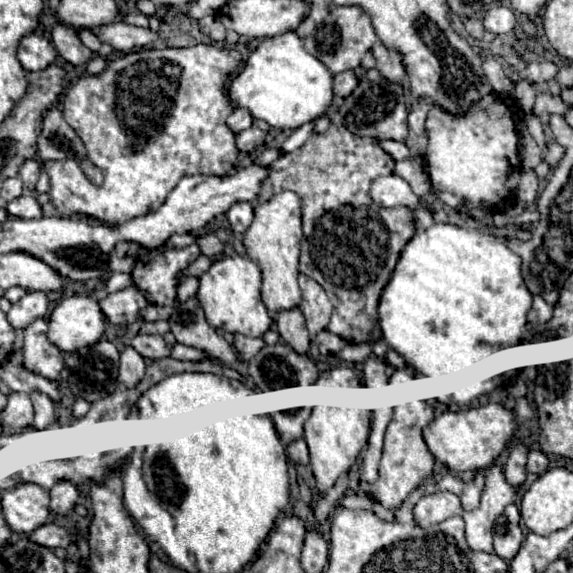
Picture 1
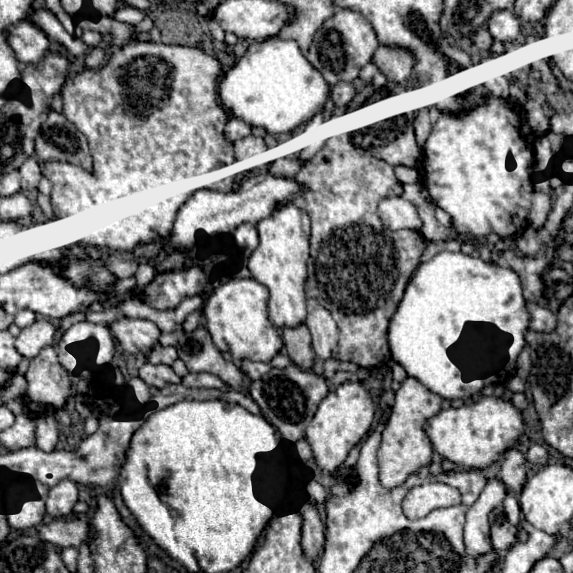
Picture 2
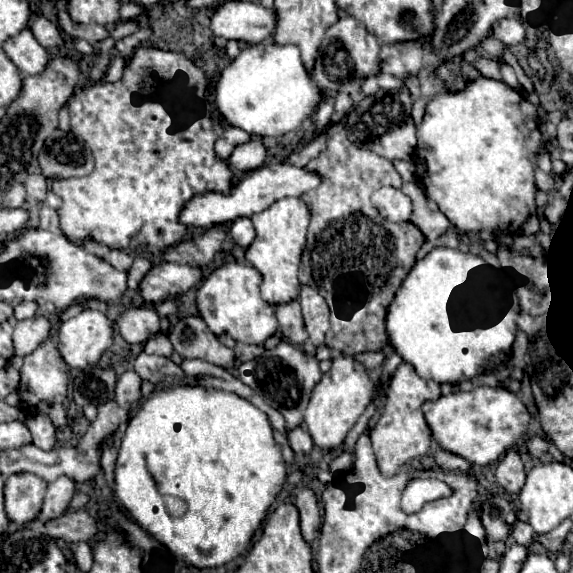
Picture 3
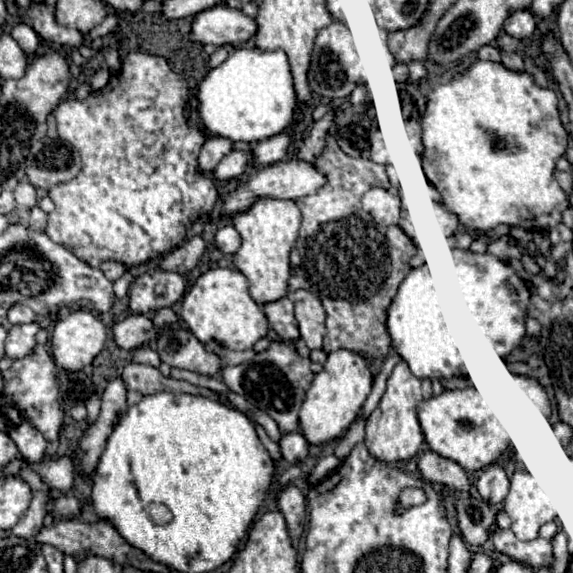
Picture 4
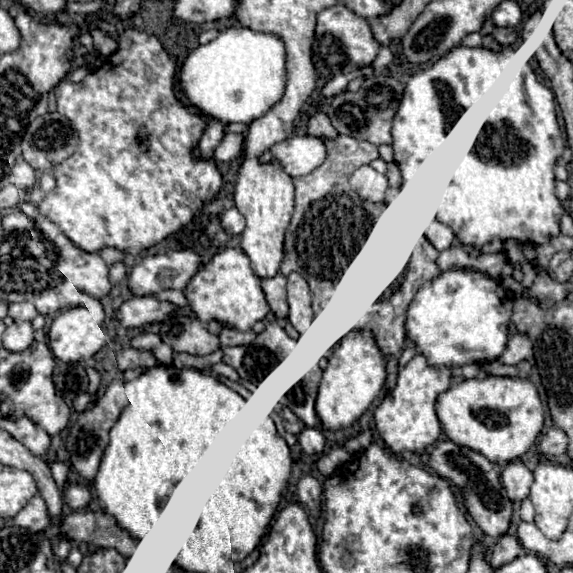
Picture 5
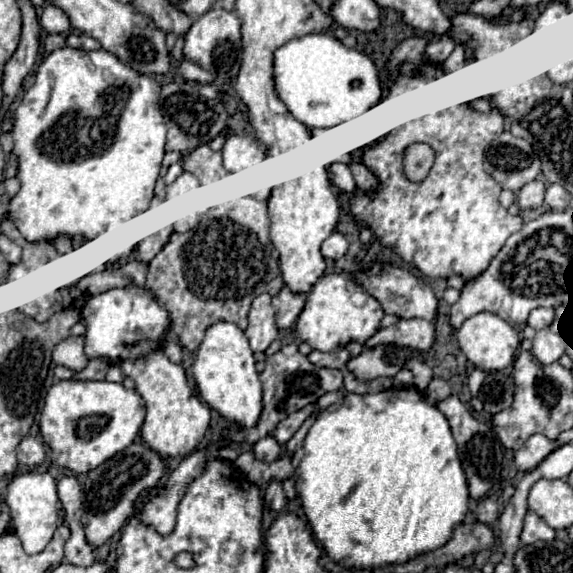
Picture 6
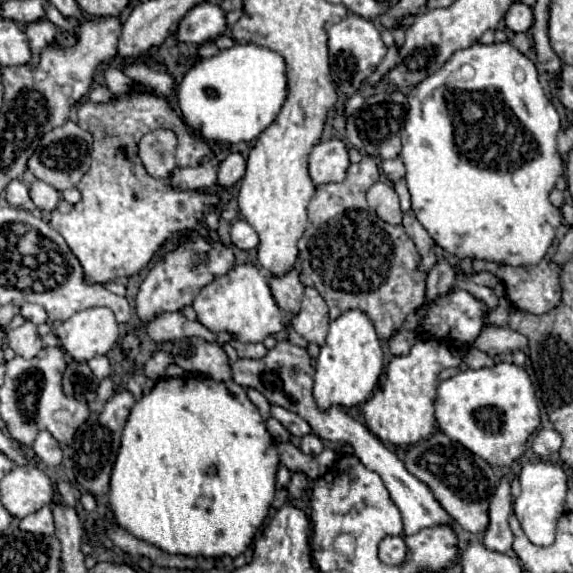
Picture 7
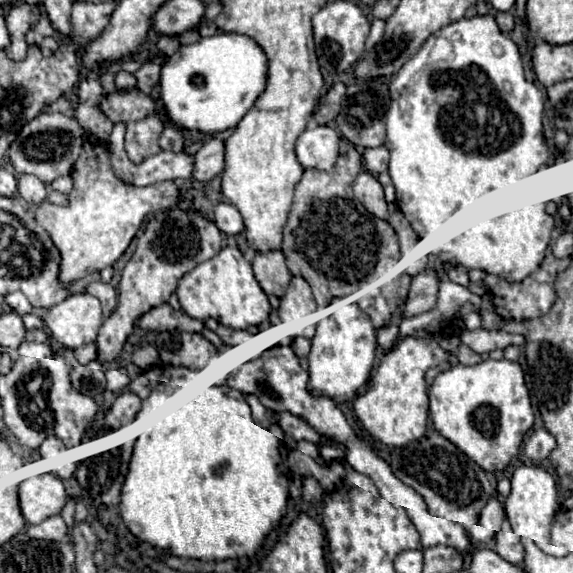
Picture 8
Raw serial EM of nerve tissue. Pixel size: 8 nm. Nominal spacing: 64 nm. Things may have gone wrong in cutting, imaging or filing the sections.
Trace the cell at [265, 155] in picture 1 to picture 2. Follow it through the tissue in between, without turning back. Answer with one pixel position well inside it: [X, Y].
[285, 166]

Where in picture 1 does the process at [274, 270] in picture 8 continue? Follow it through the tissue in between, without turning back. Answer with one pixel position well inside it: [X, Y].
[291, 324]

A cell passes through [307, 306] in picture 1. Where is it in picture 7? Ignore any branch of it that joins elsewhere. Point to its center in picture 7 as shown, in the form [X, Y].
[312, 322]

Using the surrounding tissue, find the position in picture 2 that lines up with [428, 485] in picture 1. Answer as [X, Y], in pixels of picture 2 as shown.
[426, 478]

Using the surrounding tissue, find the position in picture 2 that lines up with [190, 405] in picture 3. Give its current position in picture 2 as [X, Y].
[195, 419]

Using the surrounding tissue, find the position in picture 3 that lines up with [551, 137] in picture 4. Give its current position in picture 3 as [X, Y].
[539, 142]

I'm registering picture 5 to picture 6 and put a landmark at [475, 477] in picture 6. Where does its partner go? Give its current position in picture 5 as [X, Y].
[89, 466]

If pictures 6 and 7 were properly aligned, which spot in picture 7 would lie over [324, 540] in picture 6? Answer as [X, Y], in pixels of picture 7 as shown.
[251, 533]

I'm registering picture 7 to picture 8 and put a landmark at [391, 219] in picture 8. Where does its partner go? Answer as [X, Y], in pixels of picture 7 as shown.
[404, 228]

